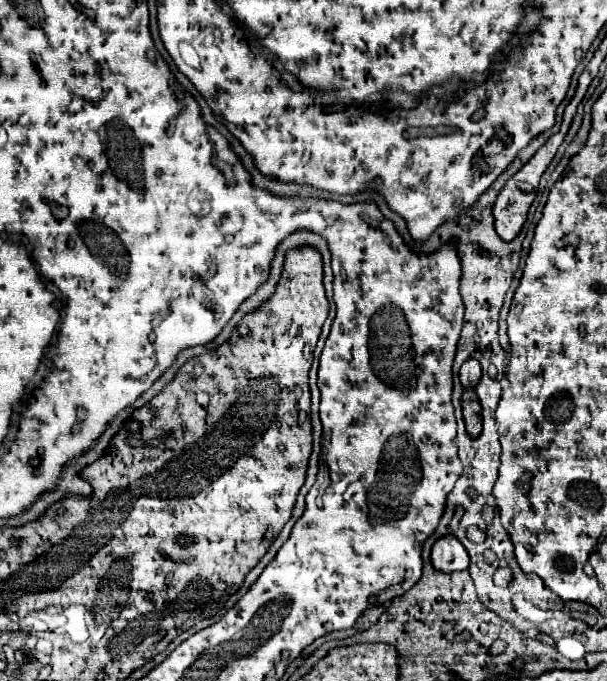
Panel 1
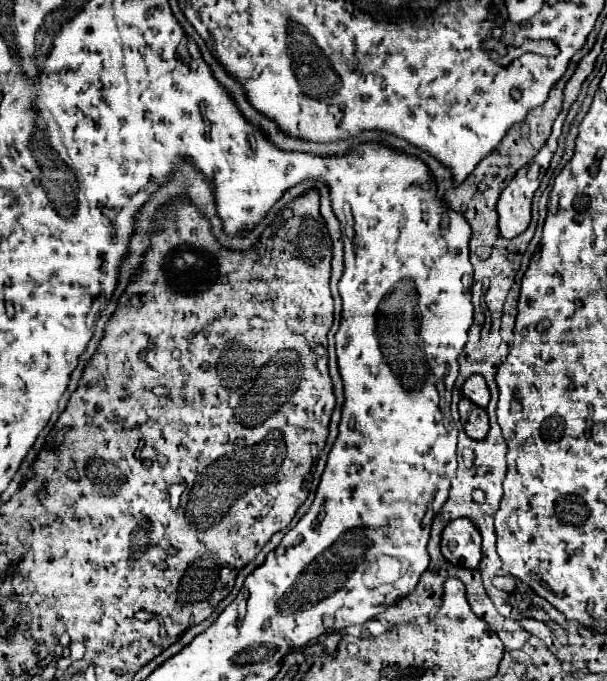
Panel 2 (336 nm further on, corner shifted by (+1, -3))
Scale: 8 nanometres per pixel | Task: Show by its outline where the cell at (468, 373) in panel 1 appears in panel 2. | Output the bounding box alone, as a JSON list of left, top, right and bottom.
[462,375,490,407]

